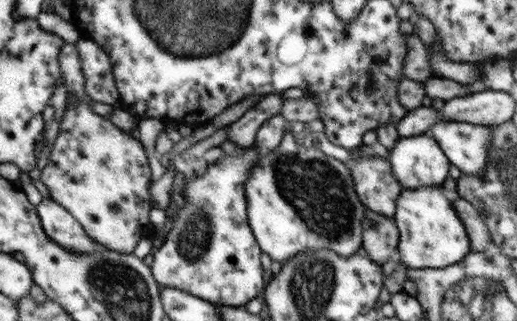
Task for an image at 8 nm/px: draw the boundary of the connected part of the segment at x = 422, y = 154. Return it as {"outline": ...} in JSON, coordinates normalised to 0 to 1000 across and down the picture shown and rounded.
{"outline":[[[826,417],[774,427],[750,502],[779,589],[857,576],[868,539],[867,489]]]}

